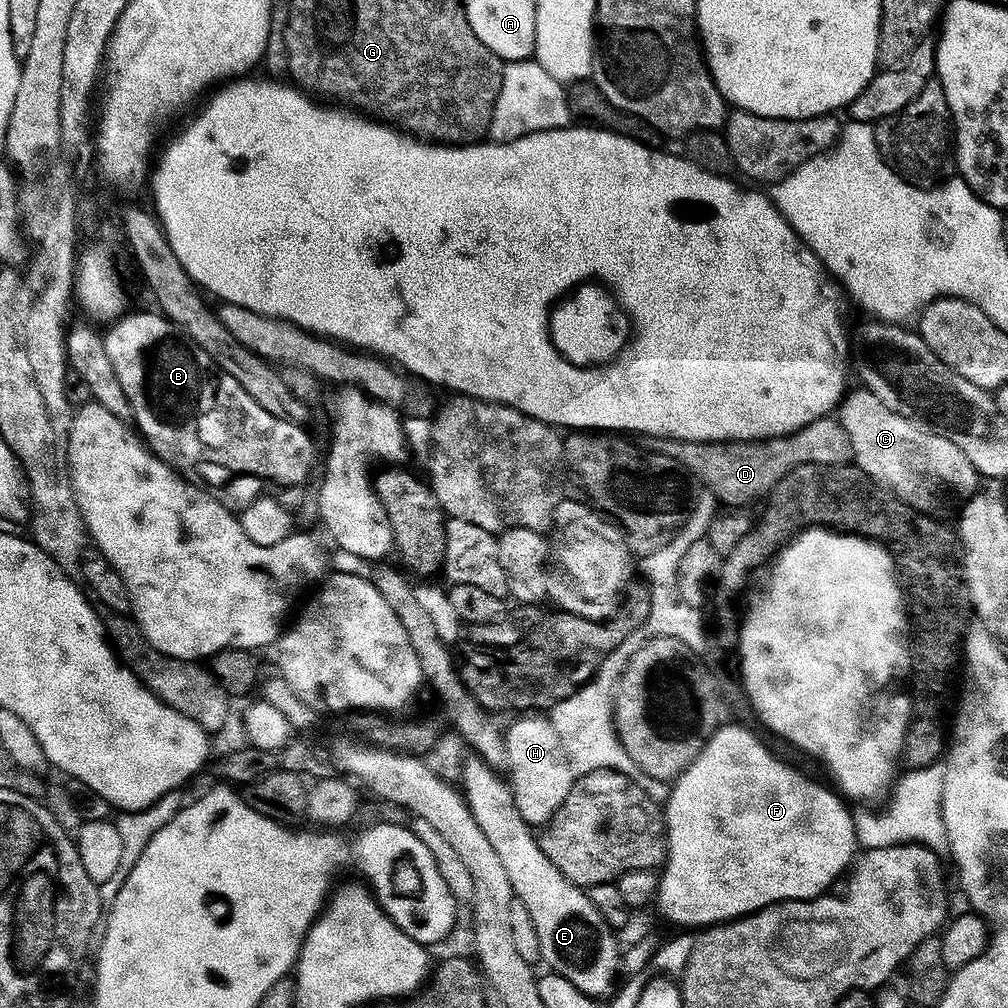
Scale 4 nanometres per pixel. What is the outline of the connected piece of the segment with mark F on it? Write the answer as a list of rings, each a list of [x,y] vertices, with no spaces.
[[[727,724],[712,733],[696,761],[676,777],[668,805],[662,808],[666,859],[658,876],[654,904],[676,924],[711,926],[747,916],[780,900],[810,900],[831,889],[832,879],[854,860],[852,847],[858,844],[854,816],[848,813],[849,805],[843,797],[780,760],[750,729]]]

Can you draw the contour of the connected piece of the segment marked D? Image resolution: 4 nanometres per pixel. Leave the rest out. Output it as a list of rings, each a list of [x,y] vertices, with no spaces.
[[[832,418],[815,420],[793,436],[785,436],[778,440],[726,444],[664,440],[662,451],[665,456],[673,456],[707,491],[714,493],[721,505],[752,506],[755,500],[763,501],[777,482],[798,466],[847,464],[853,459],[854,449],[850,434],[843,423],[836,421],[835,424],[834,421]]]

